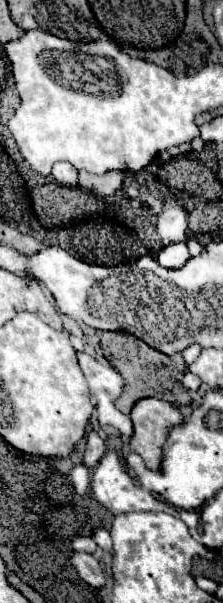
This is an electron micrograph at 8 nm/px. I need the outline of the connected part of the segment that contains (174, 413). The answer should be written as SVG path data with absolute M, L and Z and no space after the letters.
M146 398L132 408L130 418L134 422L132 450L144 458L150 470L158 470L168 434L184 422L184 416L170 402Z

